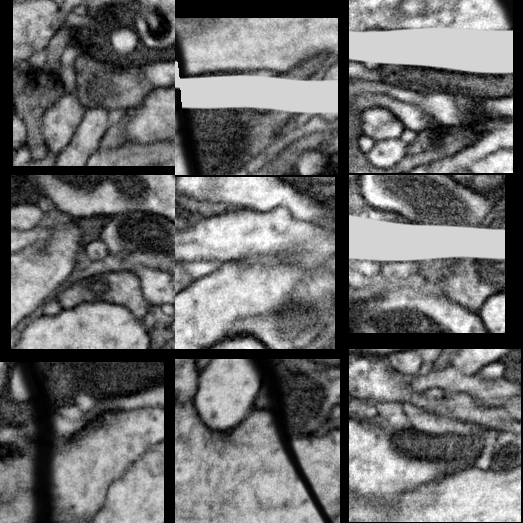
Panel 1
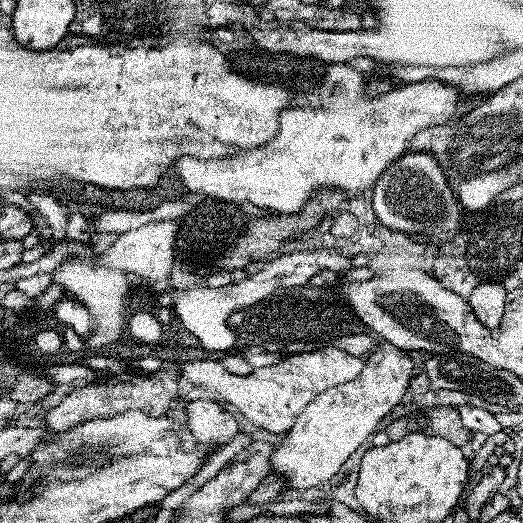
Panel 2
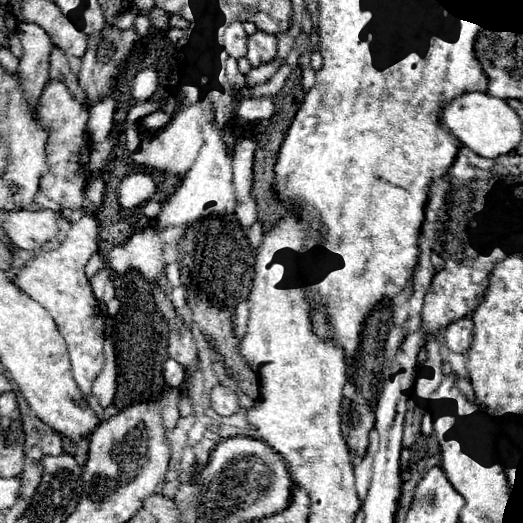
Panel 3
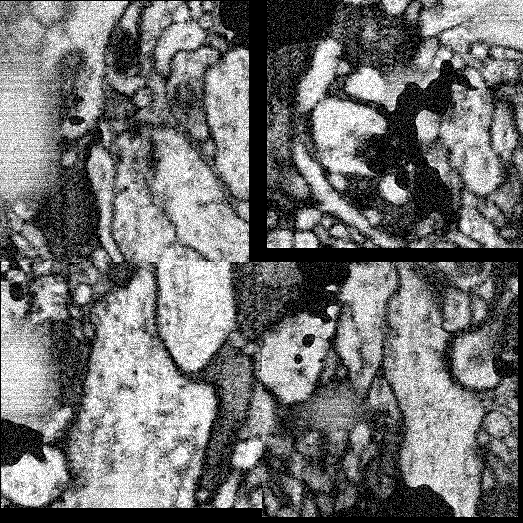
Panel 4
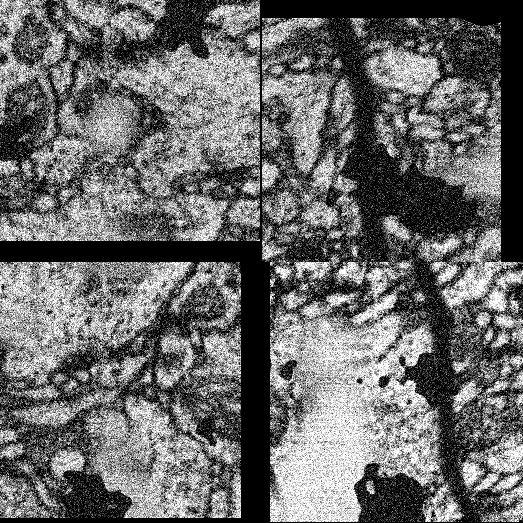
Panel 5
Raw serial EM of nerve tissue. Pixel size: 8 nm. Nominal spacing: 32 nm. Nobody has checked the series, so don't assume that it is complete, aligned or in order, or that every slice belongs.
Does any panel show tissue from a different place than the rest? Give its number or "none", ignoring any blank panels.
5

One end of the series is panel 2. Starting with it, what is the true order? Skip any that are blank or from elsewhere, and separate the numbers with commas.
2, 3, 1, 4

